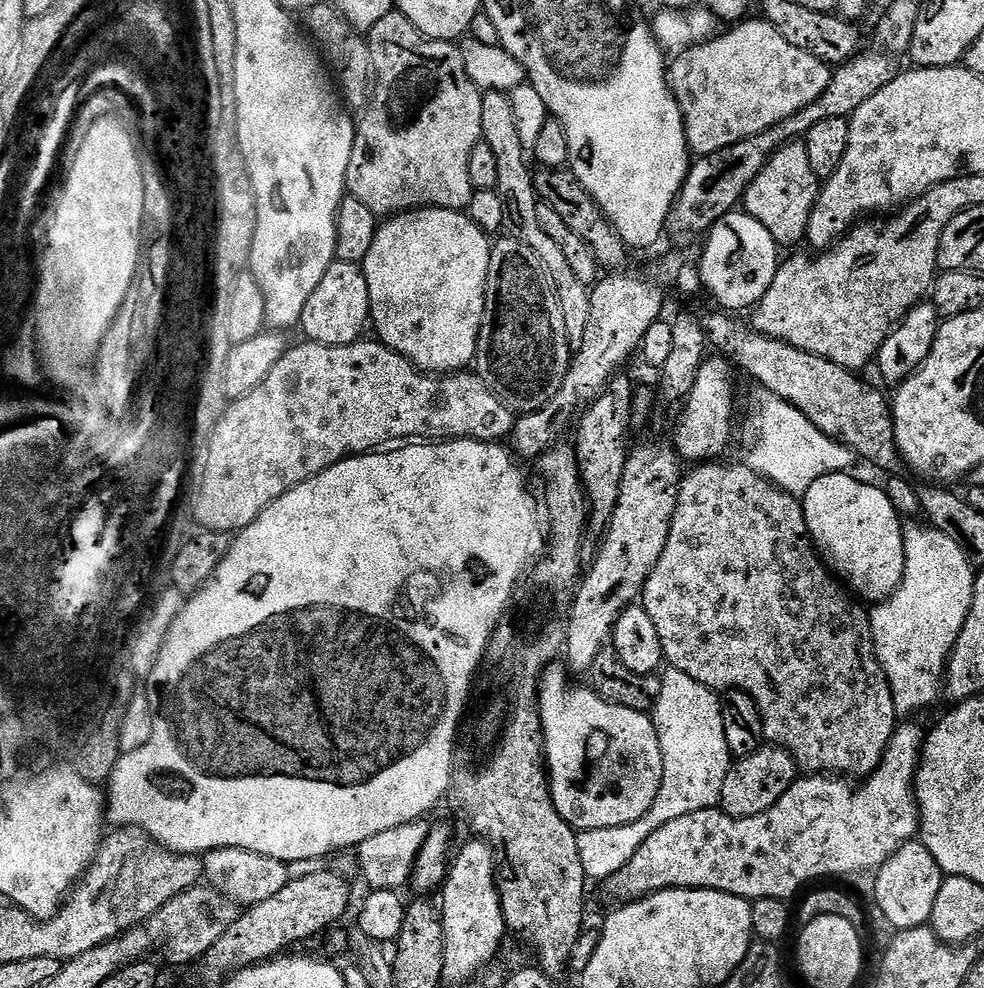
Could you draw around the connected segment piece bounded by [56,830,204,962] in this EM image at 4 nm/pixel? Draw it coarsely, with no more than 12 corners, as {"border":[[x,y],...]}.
{"border":[[105,835],[56,924],[64,962],[201,883],[199,855]]}

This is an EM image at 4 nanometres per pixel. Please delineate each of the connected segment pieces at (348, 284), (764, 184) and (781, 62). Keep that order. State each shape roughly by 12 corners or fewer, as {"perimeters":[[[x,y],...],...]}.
{"perimeters":[[[337,258],[298,328],[313,344],[346,346],[371,315],[363,267]],[[788,142],[742,208],[780,244],[807,237],[821,190],[813,153]],[[767,19],[671,61],[697,157],[742,144],[827,92],[833,69]]]}

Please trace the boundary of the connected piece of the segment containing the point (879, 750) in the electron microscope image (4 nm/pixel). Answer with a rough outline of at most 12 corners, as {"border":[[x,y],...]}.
{"border":[[683,477],[642,607],[805,773],[898,727],[869,613],[804,504]]}

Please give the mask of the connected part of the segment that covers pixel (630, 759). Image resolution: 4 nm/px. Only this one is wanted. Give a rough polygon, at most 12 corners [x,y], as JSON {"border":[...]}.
{"border":[[591,687],[538,700],[552,801],[621,828],[664,781],[655,727]]}

